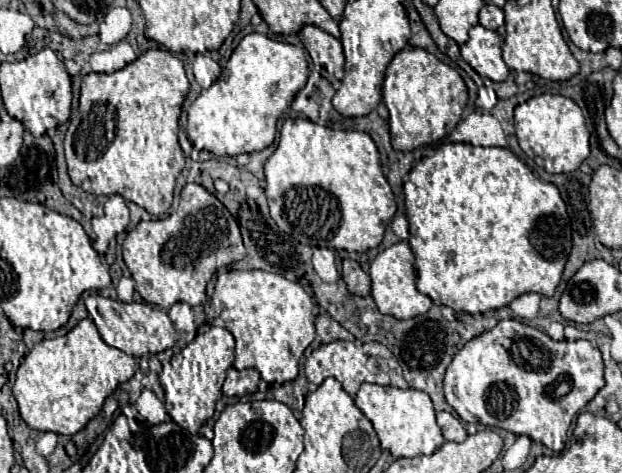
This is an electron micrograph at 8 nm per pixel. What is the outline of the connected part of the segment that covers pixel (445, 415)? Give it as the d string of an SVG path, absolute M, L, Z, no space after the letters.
M439 412L437 414L437 424L439 424L445 440L463 442L467 438L467 430L459 422L459 418L455 418L451 412Z

